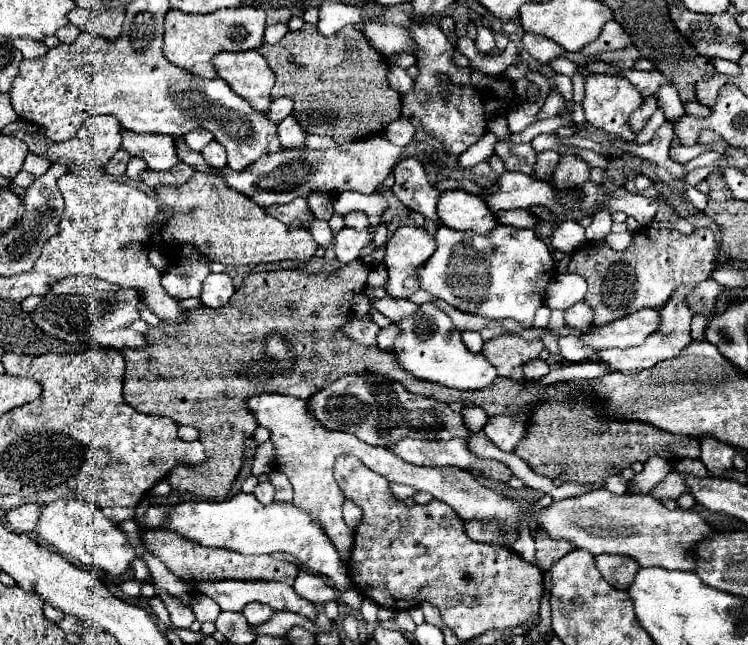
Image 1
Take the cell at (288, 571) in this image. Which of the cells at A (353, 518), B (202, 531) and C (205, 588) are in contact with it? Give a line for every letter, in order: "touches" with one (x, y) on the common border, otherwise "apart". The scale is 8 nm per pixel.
A: apart
B: touches (229, 550)
C: touches (245, 580)

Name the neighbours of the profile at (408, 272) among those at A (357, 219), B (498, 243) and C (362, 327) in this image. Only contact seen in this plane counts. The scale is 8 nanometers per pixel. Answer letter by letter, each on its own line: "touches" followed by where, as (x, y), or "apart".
A: apart
B: touches (426, 261)
C: apart

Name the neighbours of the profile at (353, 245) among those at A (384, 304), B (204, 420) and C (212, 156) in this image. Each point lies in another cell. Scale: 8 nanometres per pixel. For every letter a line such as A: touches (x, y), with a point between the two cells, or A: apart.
A: apart
B: touches (351, 261)
C: apart

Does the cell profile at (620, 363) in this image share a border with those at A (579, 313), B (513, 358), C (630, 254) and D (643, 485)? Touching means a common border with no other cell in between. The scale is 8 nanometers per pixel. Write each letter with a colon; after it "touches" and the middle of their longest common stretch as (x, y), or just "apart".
A: apart
B: apart
C: touches (675, 290)
D: apart

